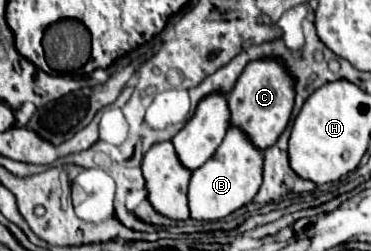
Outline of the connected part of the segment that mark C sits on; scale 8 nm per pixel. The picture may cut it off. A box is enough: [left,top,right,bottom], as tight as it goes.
[227,59,295,151]

